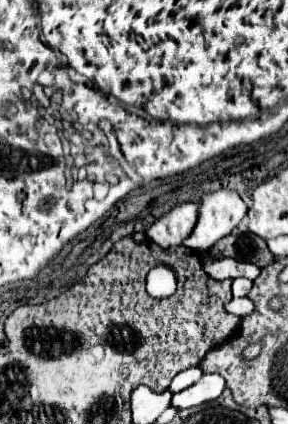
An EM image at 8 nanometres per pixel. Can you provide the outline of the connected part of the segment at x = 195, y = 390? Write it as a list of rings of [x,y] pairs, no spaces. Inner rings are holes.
[[[204,374],[202,382],[190,386],[190,390],[182,390],[172,396],[172,406],[176,408],[190,408],[204,402],[218,400],[226,388],[226,380],[220,374]]]

